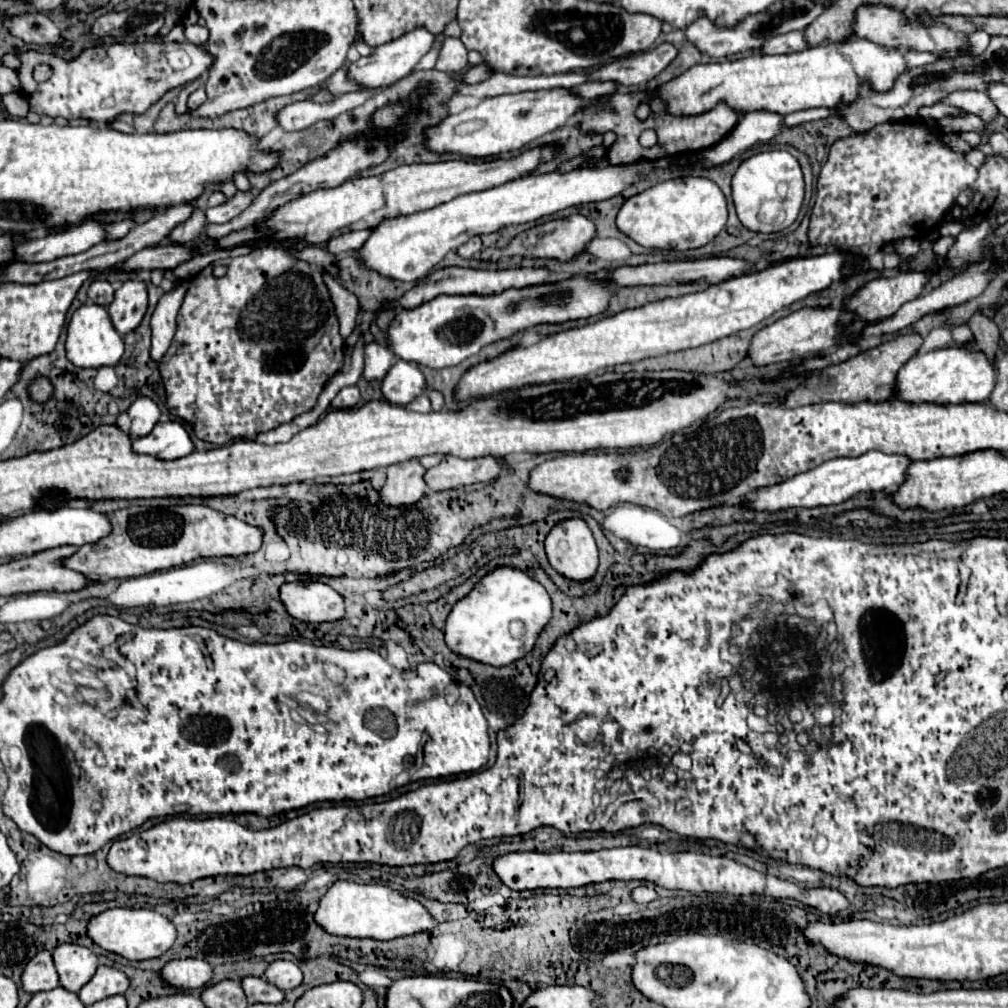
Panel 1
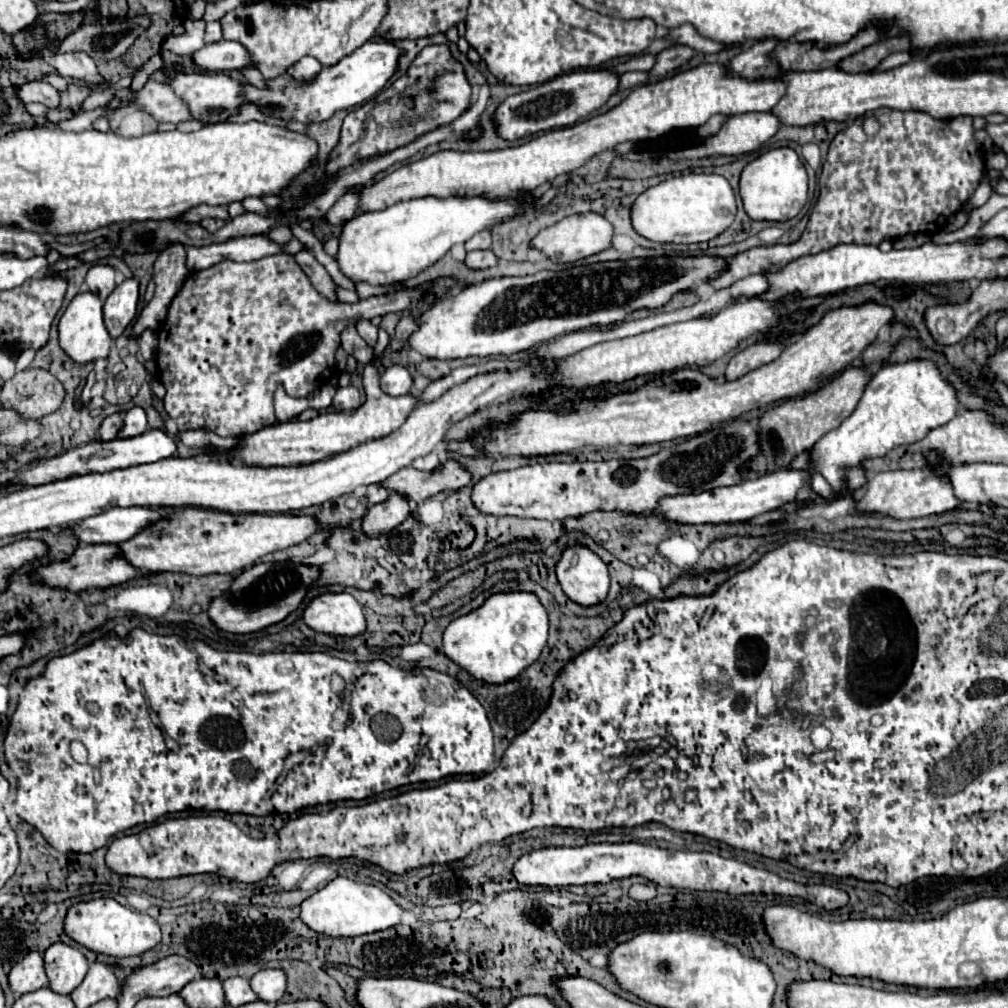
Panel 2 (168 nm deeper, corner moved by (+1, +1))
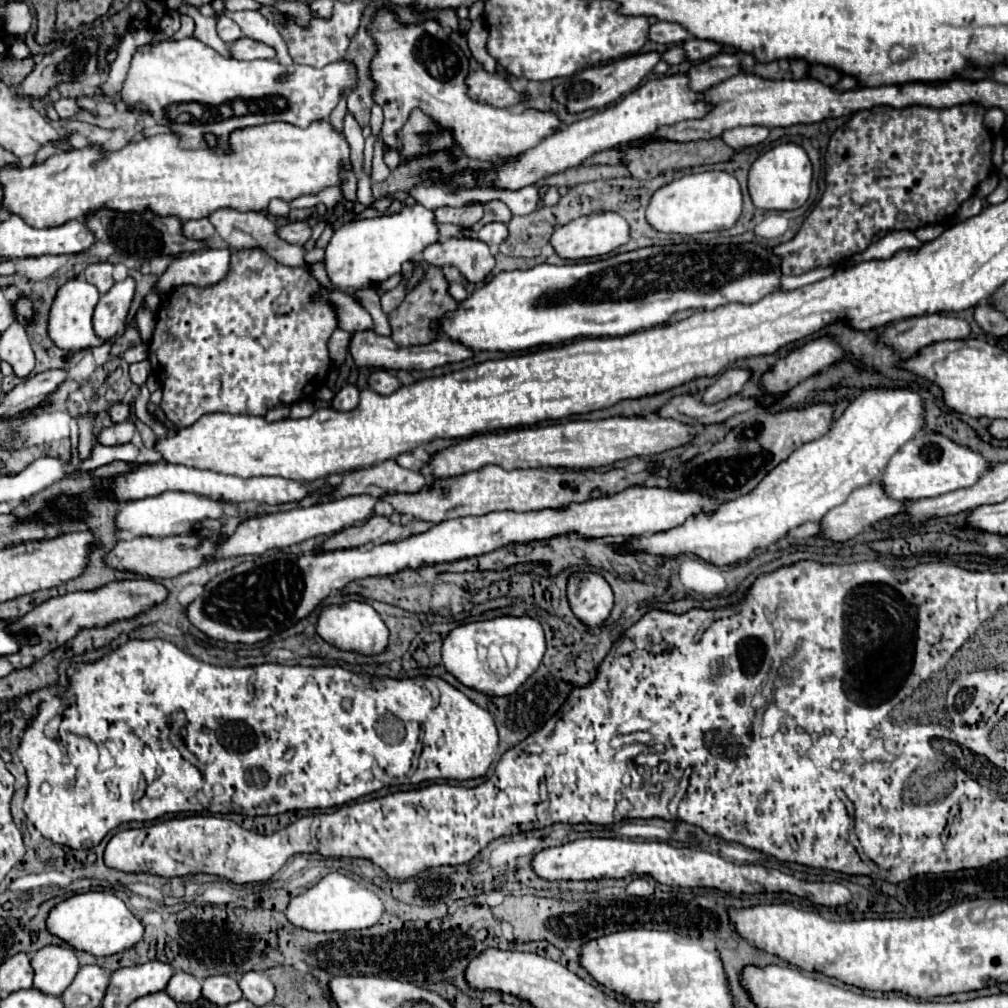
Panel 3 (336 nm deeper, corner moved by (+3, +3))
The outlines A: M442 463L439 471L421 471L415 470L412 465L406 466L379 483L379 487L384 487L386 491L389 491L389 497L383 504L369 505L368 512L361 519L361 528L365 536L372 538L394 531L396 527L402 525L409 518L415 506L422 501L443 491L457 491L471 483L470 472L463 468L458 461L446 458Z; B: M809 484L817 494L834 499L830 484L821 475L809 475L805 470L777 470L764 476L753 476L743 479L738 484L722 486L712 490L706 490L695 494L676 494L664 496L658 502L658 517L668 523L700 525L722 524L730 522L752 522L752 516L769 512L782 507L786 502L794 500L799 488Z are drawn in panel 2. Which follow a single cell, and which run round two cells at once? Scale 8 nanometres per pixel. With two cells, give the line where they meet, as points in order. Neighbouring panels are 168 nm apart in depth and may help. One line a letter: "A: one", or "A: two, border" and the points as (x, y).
A: two, border (389, 491), (396, 491), (414, 506)
B: one

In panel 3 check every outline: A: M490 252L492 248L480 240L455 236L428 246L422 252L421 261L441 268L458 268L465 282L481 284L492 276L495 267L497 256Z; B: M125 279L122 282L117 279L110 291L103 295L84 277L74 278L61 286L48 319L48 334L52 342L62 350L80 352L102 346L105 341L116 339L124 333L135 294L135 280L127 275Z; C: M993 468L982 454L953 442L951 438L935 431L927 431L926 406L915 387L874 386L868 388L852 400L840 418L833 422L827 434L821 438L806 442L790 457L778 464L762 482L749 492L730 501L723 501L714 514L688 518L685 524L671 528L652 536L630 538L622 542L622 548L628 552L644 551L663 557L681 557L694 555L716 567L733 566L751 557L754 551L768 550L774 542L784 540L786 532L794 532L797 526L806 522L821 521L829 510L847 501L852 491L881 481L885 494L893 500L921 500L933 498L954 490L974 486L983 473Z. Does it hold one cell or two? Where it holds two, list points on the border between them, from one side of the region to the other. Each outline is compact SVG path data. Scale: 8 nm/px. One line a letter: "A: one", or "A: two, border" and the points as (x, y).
A: one
B: two, border (101, 295), (93, 310), (92, 327), (105, 340)
C: two, border (927, 431), (917, 433), (891, 456), (884, 466), (879, 477), (880, 479)

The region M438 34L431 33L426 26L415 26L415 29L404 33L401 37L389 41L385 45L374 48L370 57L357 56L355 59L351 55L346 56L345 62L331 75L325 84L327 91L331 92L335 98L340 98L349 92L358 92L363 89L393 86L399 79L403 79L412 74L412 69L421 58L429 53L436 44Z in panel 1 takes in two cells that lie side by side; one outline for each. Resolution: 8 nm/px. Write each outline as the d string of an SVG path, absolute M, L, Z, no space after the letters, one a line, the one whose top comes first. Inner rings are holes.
M415 26L415 29L404 33L401 37L374 48L370 57L355 57L354 64L350 67L350 77L364 85L364 89L393 86L399 79L413 73L415 65L420 63L421 58L436 44L437 36L438 34L426 29L426 26Z
M348 55L343 65L331 75L325 84L327 91L331 92L335 98L340 98L349 92L358 92L364 89L364 85L350 77L351 64L354 64L354 59L351 55Z

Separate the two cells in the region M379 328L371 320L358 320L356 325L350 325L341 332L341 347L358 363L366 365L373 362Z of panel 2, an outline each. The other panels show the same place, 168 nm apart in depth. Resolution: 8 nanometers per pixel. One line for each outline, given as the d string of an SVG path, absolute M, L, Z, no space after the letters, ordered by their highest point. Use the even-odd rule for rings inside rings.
M358 320L355 325L356 330L361 338L368 343L369 346L376 345L377 332L379 328L372 324L371 320Z
M350 325L341 332L341 347L350 356L354 356L354 358L358 360L358 363L363 366L373 362L376 358L375 348L369 346L368 343L359 336L355 325Z

